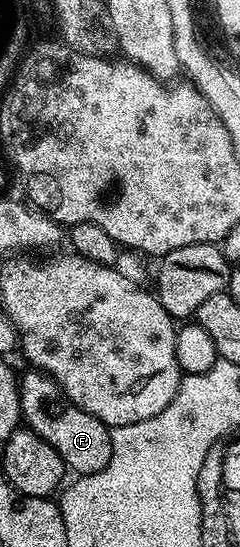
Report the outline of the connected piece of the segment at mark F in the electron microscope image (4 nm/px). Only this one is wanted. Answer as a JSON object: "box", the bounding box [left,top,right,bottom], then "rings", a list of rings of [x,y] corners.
{"box":[20,369,112,477],"rings":[[[30,369],[27,370],[27,375],[24,374],[20,379],[20,390],[22,392],[22,417],[25,426],[36,432],[40,437],[44,437],[44,441],[48,441],[48,445],[52,445],[52,449],[56,449],[56,453],[60,453],[60,457],[66,463],[67,468],[71,472],[75,471],[73,474],[75,476],[81,477],[83,475],[91,475],[92,473],[100,473],[100,469],[104,469],[108,465],[108,457],[112,457],[112,437],[110,436],[111,428],[107,427],[104,421],[100,421],[96,417],[92,417],[92,413],[84,413],[84,409],[80,409],[75,403],[71,403],[69,399],[66,398],[66,394],[62,392],[62,388],[59,387],[54,376],[46,374],[45,371],[41,369]]]}

